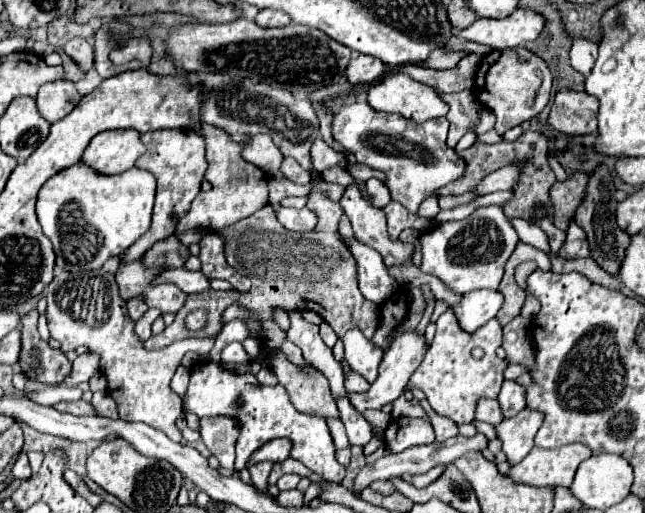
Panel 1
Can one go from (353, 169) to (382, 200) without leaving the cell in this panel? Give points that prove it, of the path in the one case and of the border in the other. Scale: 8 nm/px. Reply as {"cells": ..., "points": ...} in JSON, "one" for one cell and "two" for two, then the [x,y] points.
{"cells":"two","points":[[365,182],[375,177],[376,179],[379,179],[380,181],[386,183]]}

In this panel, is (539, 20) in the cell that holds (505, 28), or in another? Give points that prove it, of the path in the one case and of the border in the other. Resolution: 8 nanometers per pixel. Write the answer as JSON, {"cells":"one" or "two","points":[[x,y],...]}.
{"cells":"one","points":[[522,23]]}

